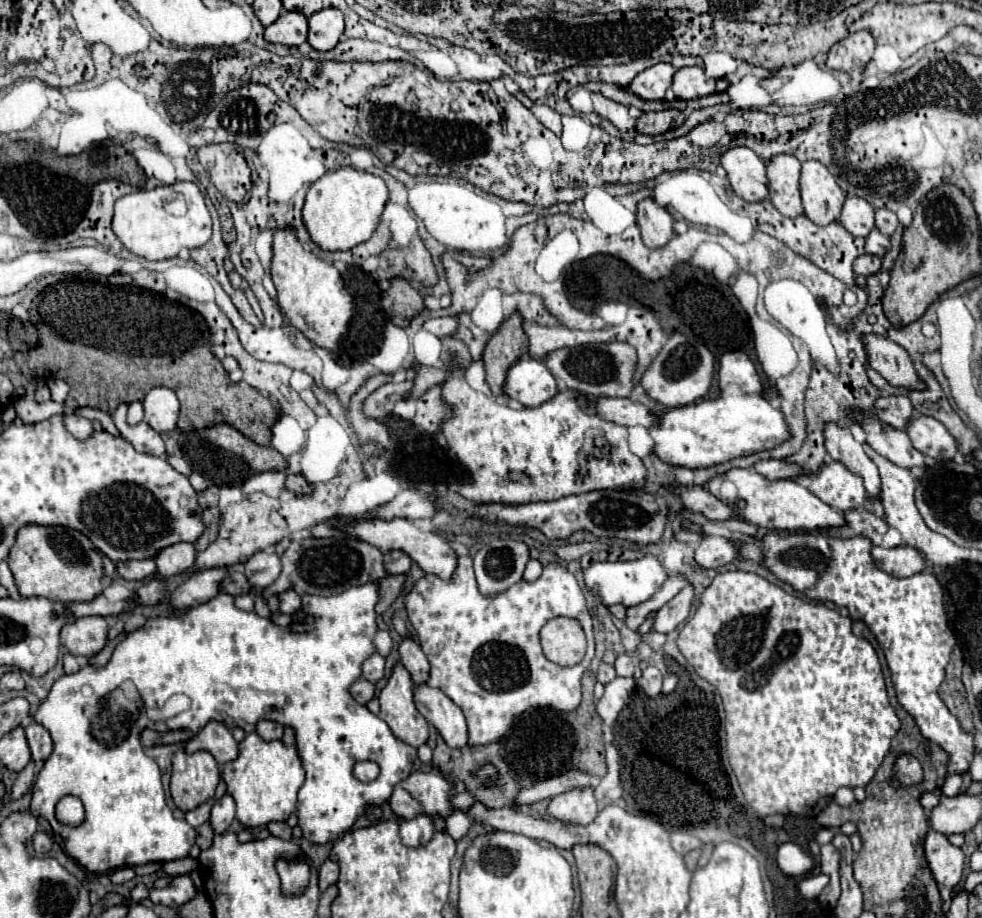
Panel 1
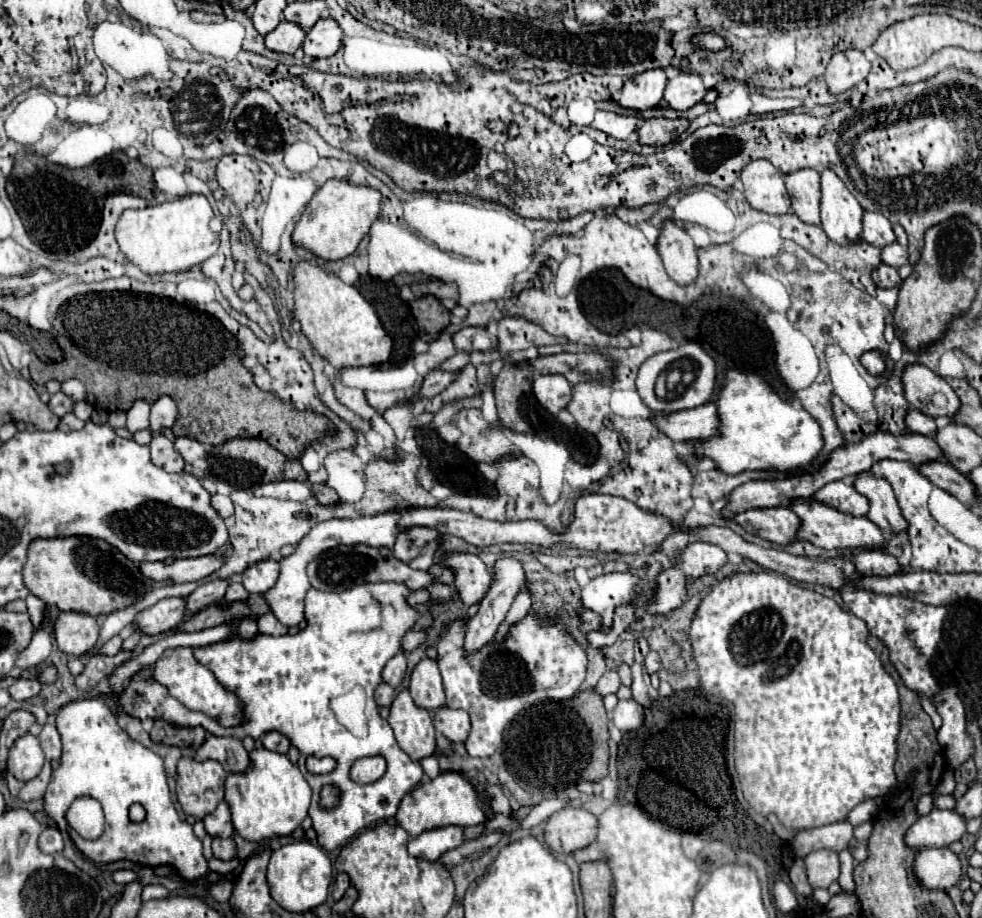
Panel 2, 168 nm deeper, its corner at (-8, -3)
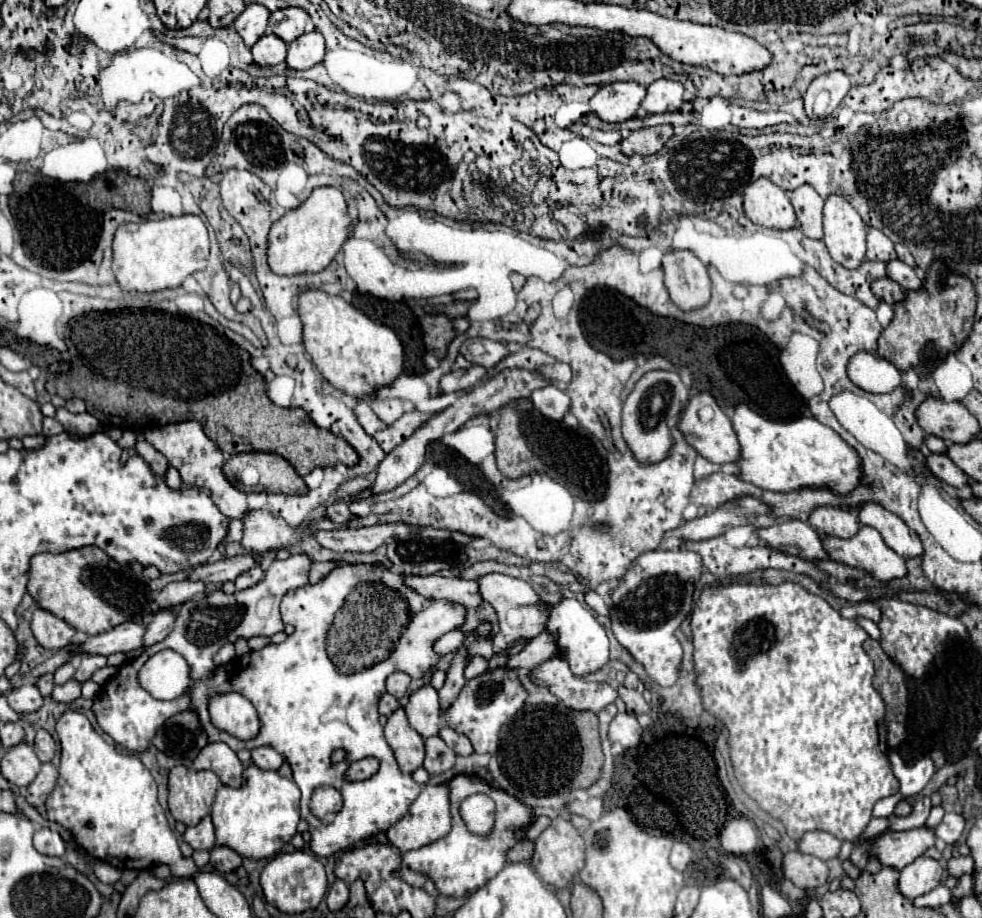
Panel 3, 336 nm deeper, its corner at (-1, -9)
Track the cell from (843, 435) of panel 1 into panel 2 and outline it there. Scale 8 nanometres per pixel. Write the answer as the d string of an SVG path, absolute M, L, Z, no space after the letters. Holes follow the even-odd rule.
M859 472L853 482L855 490L869 498L869 512L867 518L875 522L881 530L887 534L895 534L907 528L905 518L901 516L901 510L897 506L893 488L887 480L881 480L877 476L869 476L867 472Z

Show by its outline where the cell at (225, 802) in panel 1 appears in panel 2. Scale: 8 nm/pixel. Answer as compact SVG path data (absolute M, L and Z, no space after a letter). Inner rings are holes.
M223 800L215 812L211 812L209 816L203 818L205 830L209 836L221 836L221 838L229 838L233 836L233 822L231 822L231 810L229 804Z

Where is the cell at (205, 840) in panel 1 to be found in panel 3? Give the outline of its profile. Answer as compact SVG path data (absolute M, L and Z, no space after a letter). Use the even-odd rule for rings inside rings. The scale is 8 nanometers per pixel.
M218 846L210 852L210 864L220 872L220 874L228 874L234 872L236 868L242 866L242 856L236 854L234 850L226 848L226 846Z

